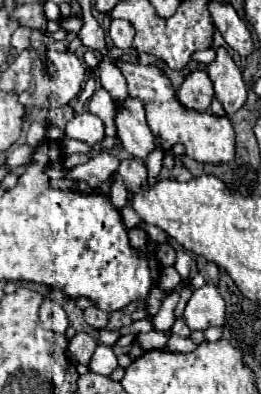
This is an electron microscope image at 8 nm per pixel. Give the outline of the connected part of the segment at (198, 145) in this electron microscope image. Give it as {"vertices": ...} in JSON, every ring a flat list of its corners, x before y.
{"vertices":[[115,61,123,71,131,97,139,97,147,111,147,123,161,149,169,151,175,143,185,145,185,154,197,163,229,163,235,157,235,133,227,117,215,117,211,113,197,113,185,109,173,95,171,81,157,67,141,67,127,61]]}

